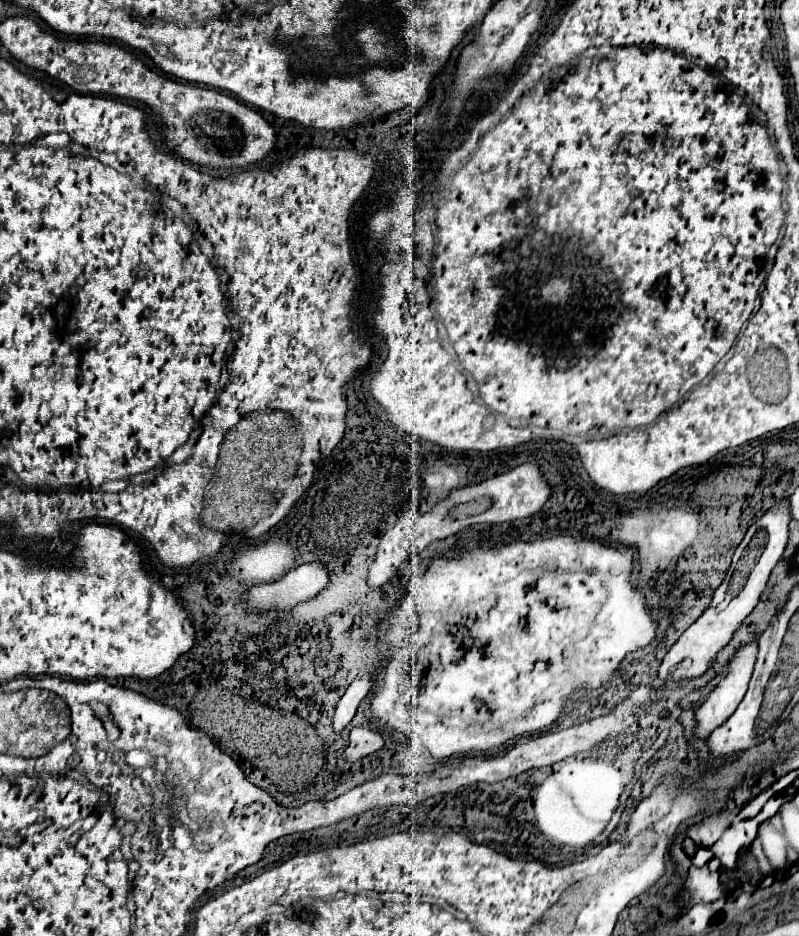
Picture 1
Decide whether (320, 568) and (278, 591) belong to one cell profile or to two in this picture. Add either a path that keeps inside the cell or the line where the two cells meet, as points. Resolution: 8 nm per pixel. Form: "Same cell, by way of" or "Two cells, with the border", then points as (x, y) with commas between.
Same cell, by way of (299, 583)

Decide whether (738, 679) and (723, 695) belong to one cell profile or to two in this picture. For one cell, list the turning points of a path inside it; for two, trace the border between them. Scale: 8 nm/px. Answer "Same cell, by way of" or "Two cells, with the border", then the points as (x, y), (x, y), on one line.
Same cell, by way of (734, 690)

